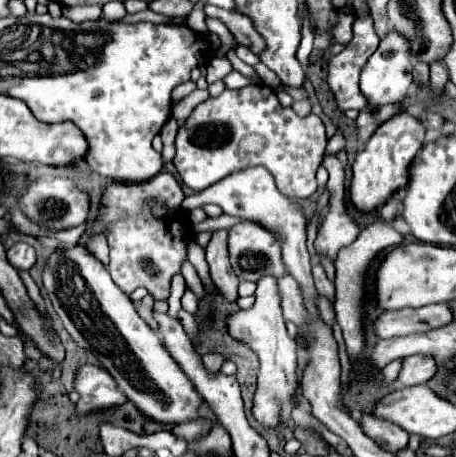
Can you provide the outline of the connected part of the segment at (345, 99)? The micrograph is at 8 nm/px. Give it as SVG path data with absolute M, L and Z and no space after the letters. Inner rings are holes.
M373 18L355 20L353 40L347 44L347 50L329 58L327 82L337 98L341 110L363 110L365 96L359 90L359 74L367 58L377 50L379 36L373 28Z

